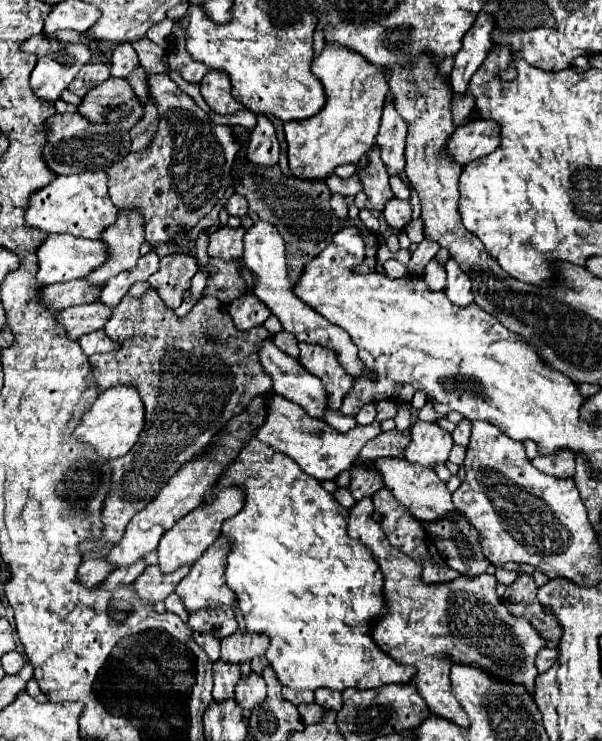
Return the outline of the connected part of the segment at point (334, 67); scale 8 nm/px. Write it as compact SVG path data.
M325 44L323 52L313 60L313 74L323 82L327 102L315 118L287 122L285 138L293 176L325 180L337 166L357 164L359 158L373 148L389 86L387 72L381 66L373 66L361 54L339 44Z

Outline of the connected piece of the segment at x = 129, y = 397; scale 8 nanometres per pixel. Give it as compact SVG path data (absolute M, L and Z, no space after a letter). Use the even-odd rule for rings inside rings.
M121 384L107 388L105 392L99 394L91 410L81 418L75 436L83 438L87 444L97 448L97 452L103 458L113 460L127 454L133 448L133 444L139 438L139 432L143 430L143 424L145 424L145 406L139 392L133 388L133 384Z

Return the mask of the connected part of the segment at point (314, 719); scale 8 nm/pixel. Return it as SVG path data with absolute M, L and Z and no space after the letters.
M301 704L299 708L299 714L301 714L301 718L303 718L303 722L305 724L317 724L317 722L321 722L321 718L323 718L323 708L319 706L319 704Z

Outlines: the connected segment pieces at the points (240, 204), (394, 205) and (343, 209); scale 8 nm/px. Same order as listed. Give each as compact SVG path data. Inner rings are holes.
M233 194L229 200L227 200L227 208L225 208L231 216L245 216L247 214L247 200L239 194Z
M389 200L385 210L383 210L383 216L387 220L387 224L395 230L401 230L405 228L409 222L411 222L411 204L409 200Z
M331 194L331 208L337 218L347 218L347 202L341 194Z

